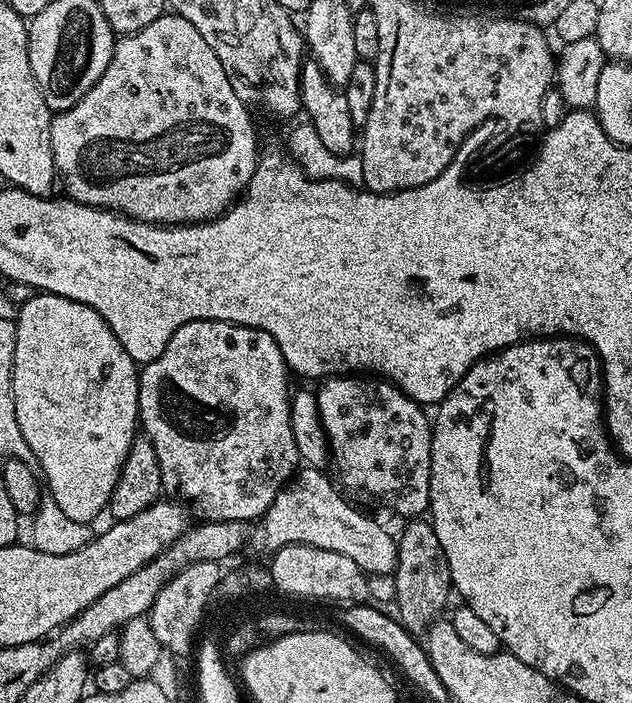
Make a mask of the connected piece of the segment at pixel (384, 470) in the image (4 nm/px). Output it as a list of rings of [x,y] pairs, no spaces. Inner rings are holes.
[[[345,374],[342,376],[329,376],[319,381],[315,389],[316,401],[318,402],[318,414],[324,427],[324,433],[328,439],[328,451],[330,453],[331,467],[336,467],[336,472],[340,475],[340,480],[352,492],[365,492],[368,496],[373,496],[380,504],[385,504],[392,512],[397,512],[403,518],[420,518],[427,513],[430,502],[430,446],[432,445],[432,420],[425,409],[418,402],[414,402],[401,390],[397,384],[390,380],[377,378],[372,374]]]

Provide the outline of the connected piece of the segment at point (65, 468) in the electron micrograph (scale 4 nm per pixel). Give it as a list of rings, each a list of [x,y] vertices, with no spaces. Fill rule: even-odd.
[[[38,294],[30,298],[25,304],[19,305],[20,316],[15,317],[16,341],[14,342],[14,366],[12,367],[12,389],[14,390],[14,410],[18,414],[18,426],[22,426],[22,438],[26,438],[30,450],[34,450],[34,458],[42,473],[43,483],[52,491],[51,503],[60,508],[67,517],[76,522],[87,524],[94,521],[100,511],[104,512],[109,507],[109,500],[115,484],[119,480],[123,463],[126,462],[127,452],[132,442],[138,436],[138,421],[140,418],[140,407],[138,406],[138,390],[140,389],[140,374],[138,365],[122,350],[122,342],[110,330],[106,321],[90,306],[82,302],[74,302],[65,296],[54,296],[51,294]]]

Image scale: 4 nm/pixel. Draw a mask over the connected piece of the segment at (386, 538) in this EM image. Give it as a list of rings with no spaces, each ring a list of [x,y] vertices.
[[[301,467],[251,529],[251,547],[271,554],[287,544],[313,544],[316,548],[334,550],[334,554],[343,554],[358,562],[369,577],[391,577],[398,562],[397,537],[393,533],[391,536],[374,517],[363,516],[350,506],[325,474],[319,468]]]

